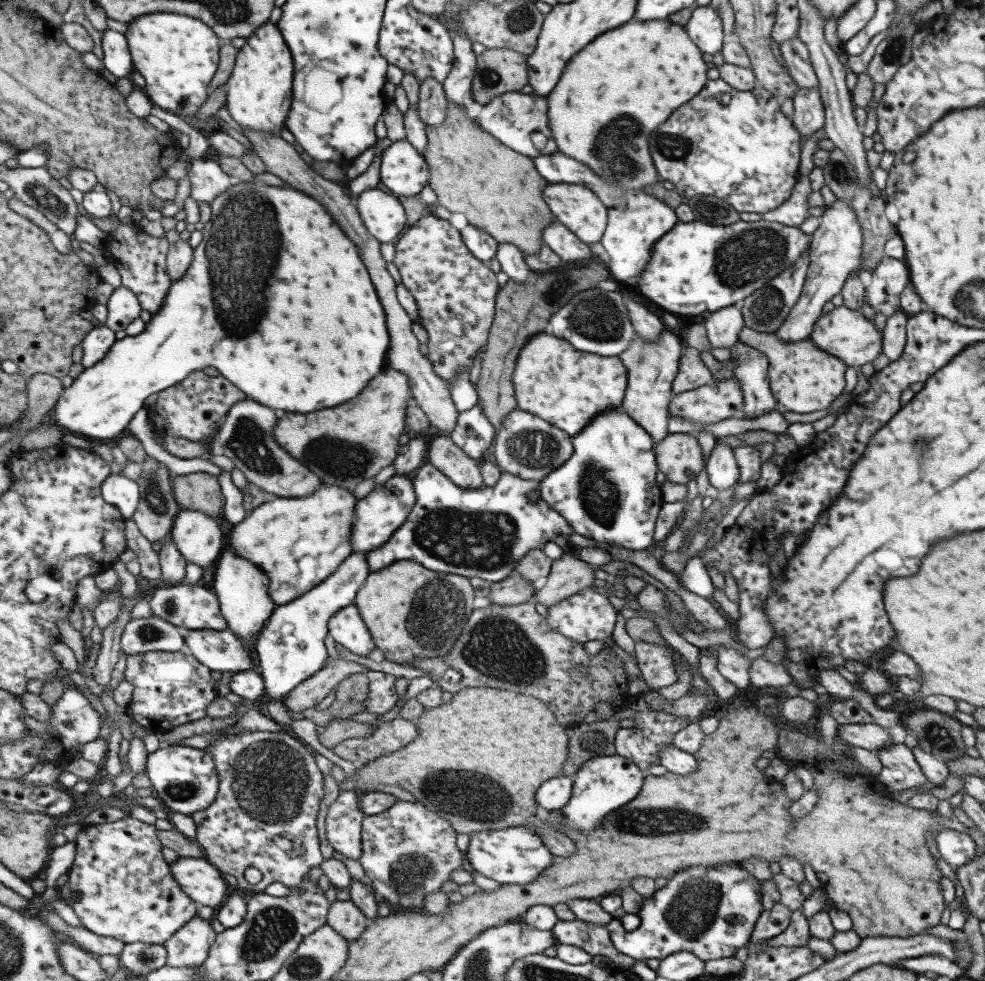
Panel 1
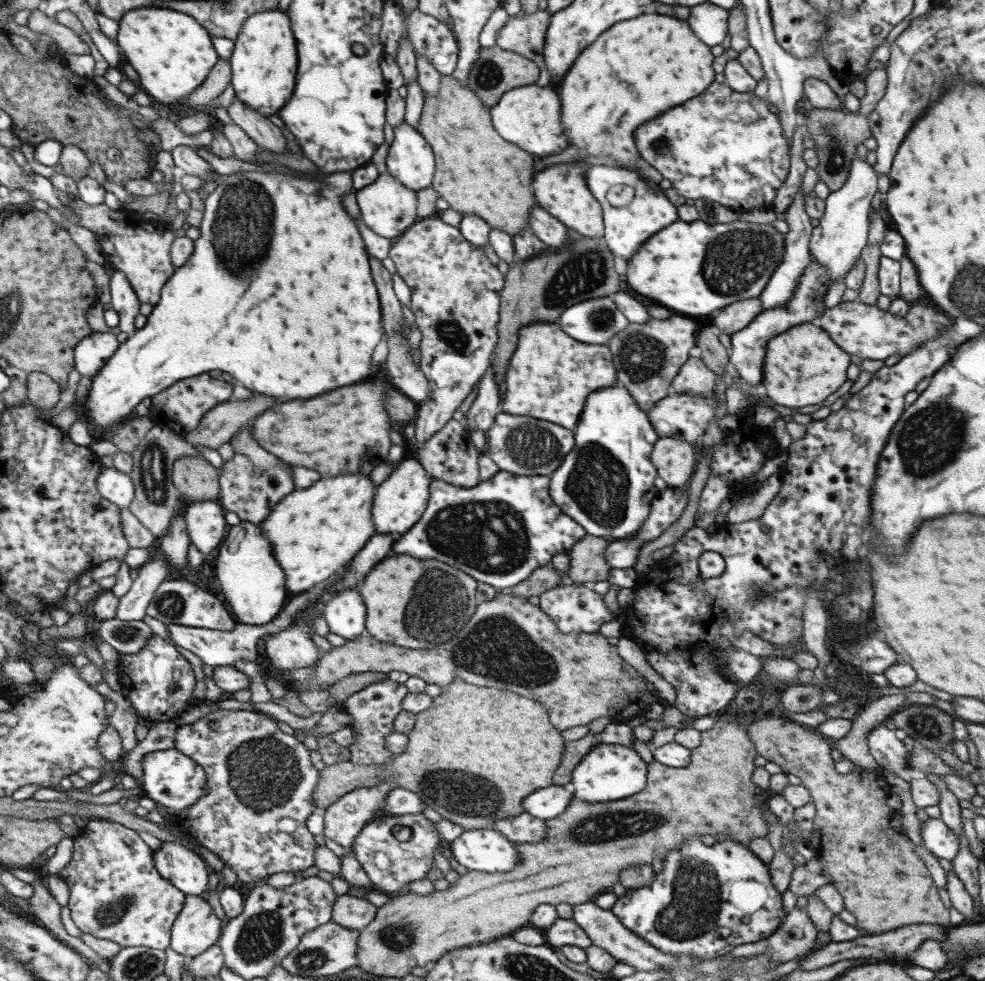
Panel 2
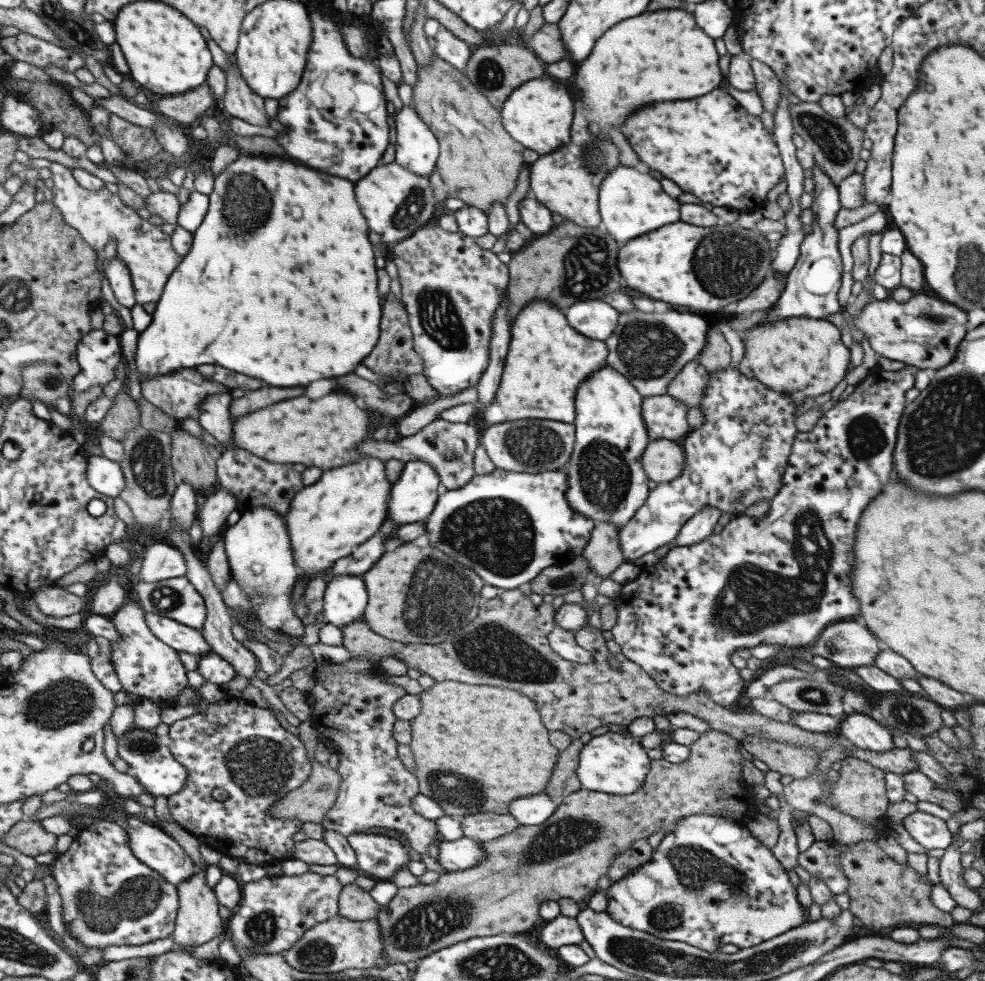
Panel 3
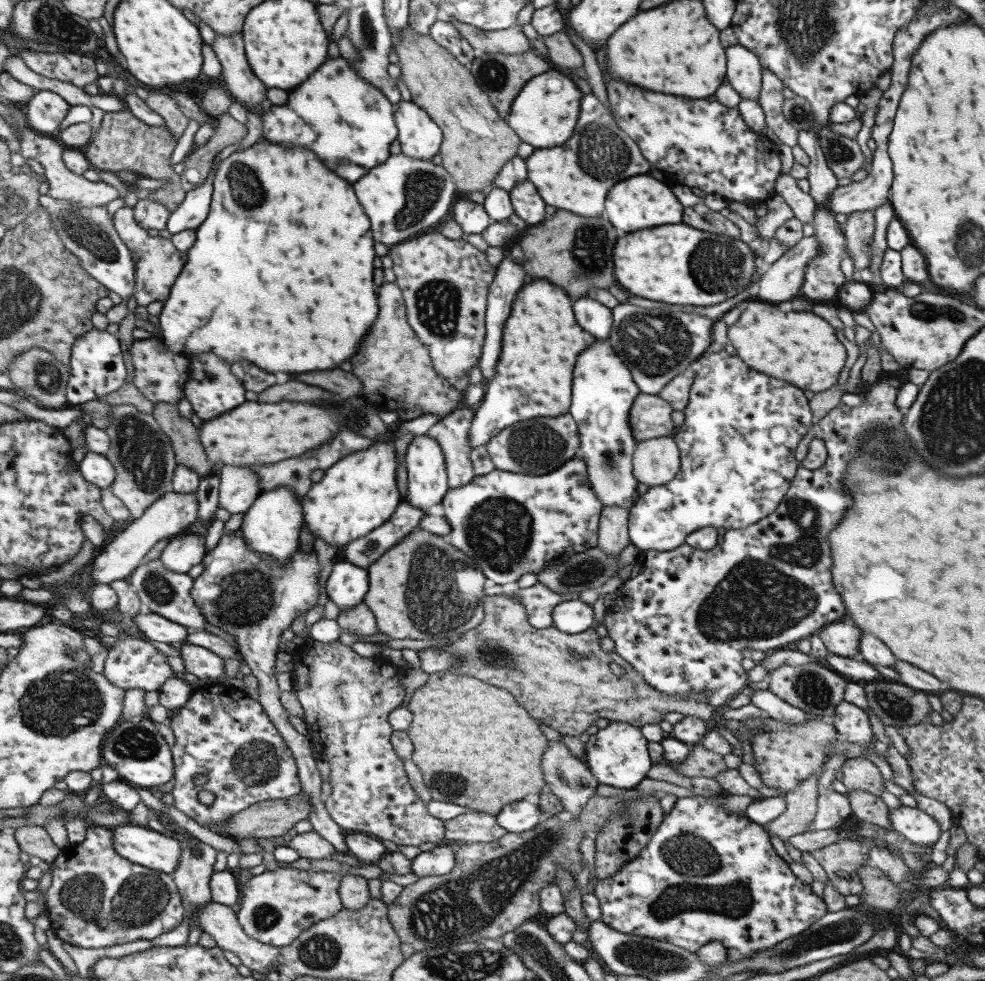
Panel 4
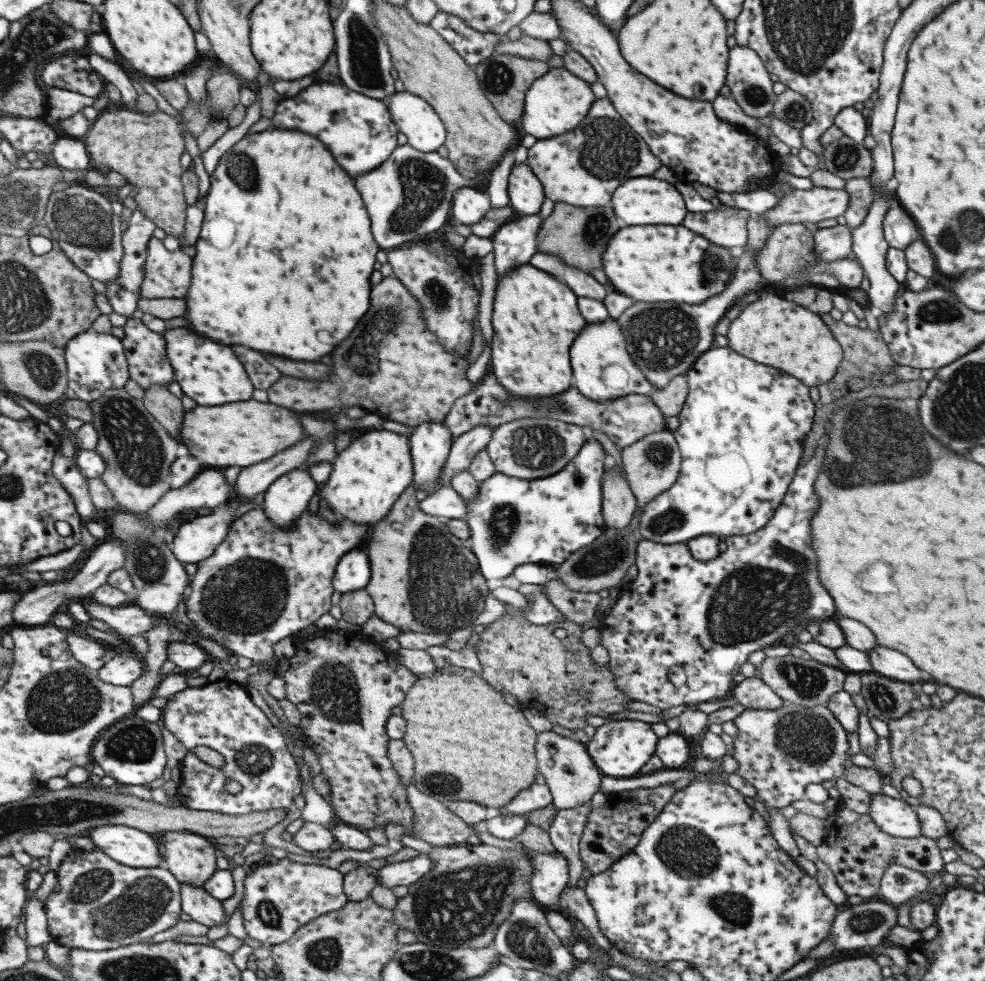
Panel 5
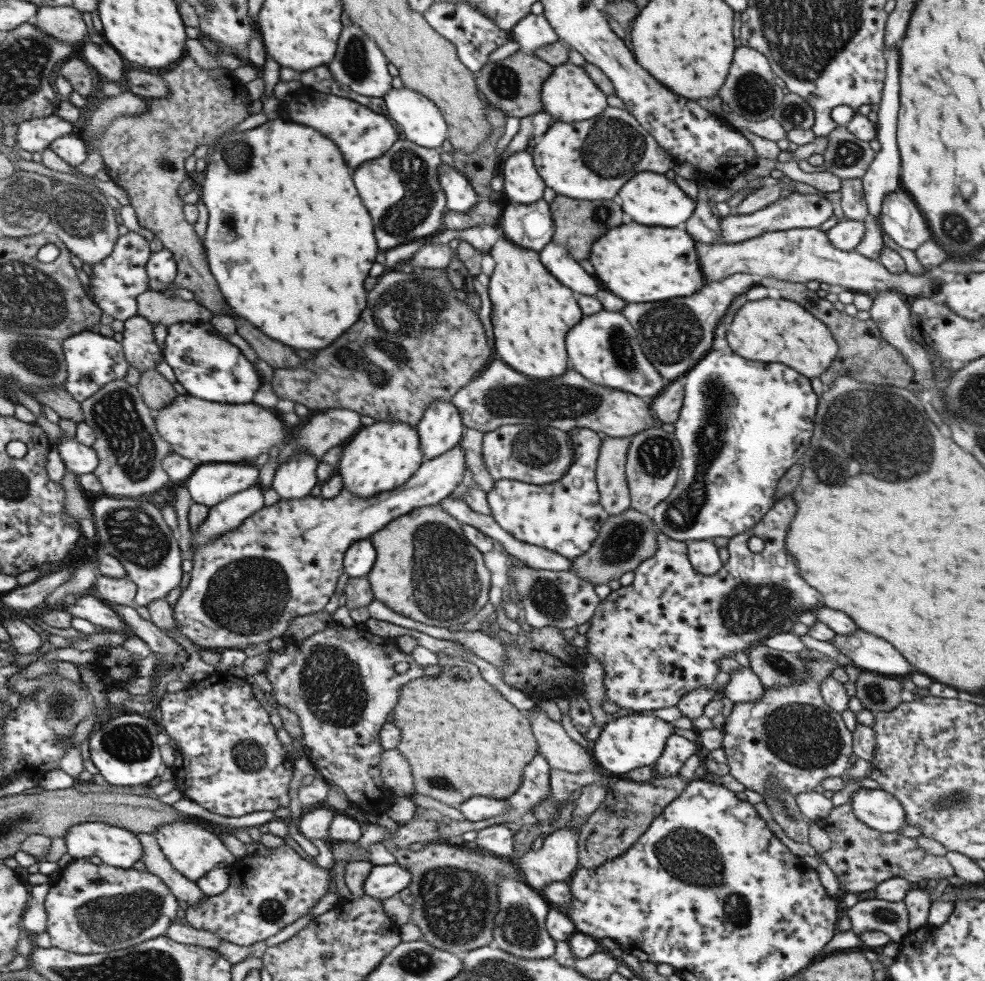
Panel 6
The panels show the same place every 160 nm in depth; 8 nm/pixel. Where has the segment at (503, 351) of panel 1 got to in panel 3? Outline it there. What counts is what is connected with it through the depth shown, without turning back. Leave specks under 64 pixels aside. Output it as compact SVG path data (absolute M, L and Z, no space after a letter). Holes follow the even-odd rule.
M567 219L554 225L548 233L536 235L523 248L511 252L510 262L506 264L508 268L506 295L509 328L519 310L534 300L549 302L551 306L563 311L579 300L602 300L605 294L615 292L619 288L619 272L615 268L615 256L617 256L617 244L609 234L597 227L587 228L576 225Z

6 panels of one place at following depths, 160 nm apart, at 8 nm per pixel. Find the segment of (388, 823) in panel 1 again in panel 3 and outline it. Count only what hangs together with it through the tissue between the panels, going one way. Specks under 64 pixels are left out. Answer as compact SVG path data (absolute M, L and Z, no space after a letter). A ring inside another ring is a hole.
M368 831L346 836L346 842L356 857L356 868L375 880L391 880L399 866L407 865L409 857L399 836Z

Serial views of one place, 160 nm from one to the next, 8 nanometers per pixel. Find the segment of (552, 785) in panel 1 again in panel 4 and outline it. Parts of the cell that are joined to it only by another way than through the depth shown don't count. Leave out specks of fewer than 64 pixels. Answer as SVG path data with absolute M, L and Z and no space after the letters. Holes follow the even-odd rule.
M523 800L503 806L495 816L499 827L506 832L515 833L533 829L543 818L539 806L533 806Z

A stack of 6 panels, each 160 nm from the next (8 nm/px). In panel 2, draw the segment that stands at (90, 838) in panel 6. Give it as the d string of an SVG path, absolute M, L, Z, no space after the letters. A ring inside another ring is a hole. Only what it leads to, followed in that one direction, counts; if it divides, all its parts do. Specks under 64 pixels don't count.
M161 842L161 846L153 851L153 863L161 878L168 880L184 895L199 896L203 894L203 890L207 886L207 873L209 868L199 855L188 850L183 844L179 846L178 842Z

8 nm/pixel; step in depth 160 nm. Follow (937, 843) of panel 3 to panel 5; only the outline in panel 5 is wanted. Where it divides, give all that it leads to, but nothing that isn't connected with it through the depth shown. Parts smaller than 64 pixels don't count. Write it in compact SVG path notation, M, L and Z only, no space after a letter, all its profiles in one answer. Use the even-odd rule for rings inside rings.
M873 794L867 816L885 834L897 838L915 838L921 834L919 819L909 802L883 794Z

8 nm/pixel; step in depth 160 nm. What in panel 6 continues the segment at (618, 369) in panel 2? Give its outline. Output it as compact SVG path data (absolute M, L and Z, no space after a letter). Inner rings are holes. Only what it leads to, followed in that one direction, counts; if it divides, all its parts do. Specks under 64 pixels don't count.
M735 273L717 282L707 282L687 298L627 304L621 312L635 330L645 358L661 378L670 382L687 373L709 350L714 329L720 323L719 318L726 314L731 300L753 286L752 275Z

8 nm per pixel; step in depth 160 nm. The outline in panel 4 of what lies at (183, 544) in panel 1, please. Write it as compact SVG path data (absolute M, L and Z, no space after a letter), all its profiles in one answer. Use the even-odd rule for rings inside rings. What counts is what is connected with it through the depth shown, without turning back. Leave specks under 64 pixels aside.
M222 466L218 506L229 512L246 512L260 492L260 478L249 467Z

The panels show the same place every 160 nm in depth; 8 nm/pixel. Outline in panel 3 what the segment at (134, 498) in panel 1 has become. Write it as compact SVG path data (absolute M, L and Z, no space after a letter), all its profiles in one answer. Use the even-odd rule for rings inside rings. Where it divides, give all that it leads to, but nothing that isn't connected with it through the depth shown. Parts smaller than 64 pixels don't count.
M104 456L87 457L86 479L89 486L114 499L124 487L124 476L120 466Z

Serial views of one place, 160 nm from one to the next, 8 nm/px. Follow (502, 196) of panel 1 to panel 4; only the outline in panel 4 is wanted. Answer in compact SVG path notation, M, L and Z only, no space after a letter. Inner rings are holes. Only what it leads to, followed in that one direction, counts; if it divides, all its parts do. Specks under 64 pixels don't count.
M407 24L400 30L393 50L400 68L399 80L408 88L410 102L425 110L441 129L440 165L453 179L456 191L486 193L501 166L516 155L520 138L497 116L468 66L459 64L428 34L420 35Z

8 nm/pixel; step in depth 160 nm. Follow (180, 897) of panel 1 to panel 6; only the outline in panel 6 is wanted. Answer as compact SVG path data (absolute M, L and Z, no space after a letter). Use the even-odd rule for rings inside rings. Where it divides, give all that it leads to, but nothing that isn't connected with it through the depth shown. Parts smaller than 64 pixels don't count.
M73 859L71 862L60 871L60 875L54 880L48 888L44 907L46 913L45 933L50 938L51 947L55 947L67 952L75 954L93 954L106 953L112 950L123 950L124 948L139 944L150 938L155 938L164 935L167 928L176 920L177 899L169 892L169 889L155 874L149 874L147 871L138 871L135 869L123 869L119 867L107 866L105 864L91 864L87 859Z

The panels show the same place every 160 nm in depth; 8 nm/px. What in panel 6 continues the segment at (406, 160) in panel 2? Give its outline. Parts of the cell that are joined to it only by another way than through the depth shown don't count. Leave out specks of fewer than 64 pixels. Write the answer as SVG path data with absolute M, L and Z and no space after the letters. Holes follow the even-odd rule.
M389 89L382 97L385 112L397 124L402 138L423 148L437 149L447 138L439 109L414 90Z

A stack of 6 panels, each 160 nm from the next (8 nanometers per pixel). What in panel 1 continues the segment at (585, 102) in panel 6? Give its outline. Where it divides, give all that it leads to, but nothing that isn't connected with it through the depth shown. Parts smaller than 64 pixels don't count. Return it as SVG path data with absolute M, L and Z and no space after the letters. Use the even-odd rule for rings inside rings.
M518 91L508 92L497 96L489 103L483 104L481 110L473 120L476 125L480 126L485 132L488 132L493 138L496 138L501 144L505 144L507 148L523 154L523 156L539 156L557 151L557 146L553 142L550 128L547 126L548 118L545 114L547 104L545 99L539 96L529 94L521 94ZM507 108L507 110L505 110ZM539 132L543 136L547 136L547 142L543 144L543 148L537 148L531 142L531 134Z

